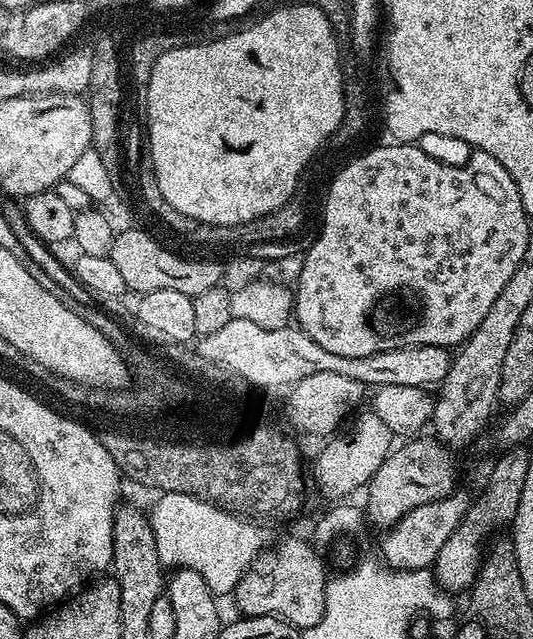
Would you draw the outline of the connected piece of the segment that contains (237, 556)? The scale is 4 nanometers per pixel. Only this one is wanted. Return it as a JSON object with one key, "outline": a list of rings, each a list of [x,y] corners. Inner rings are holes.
{"outline":[[[160,493],[149,509],[159,561],[167,568],[186,568],[205,580],[212,594],[230,595],[245,571],[264,553],[262,525],[188,494]]]}

